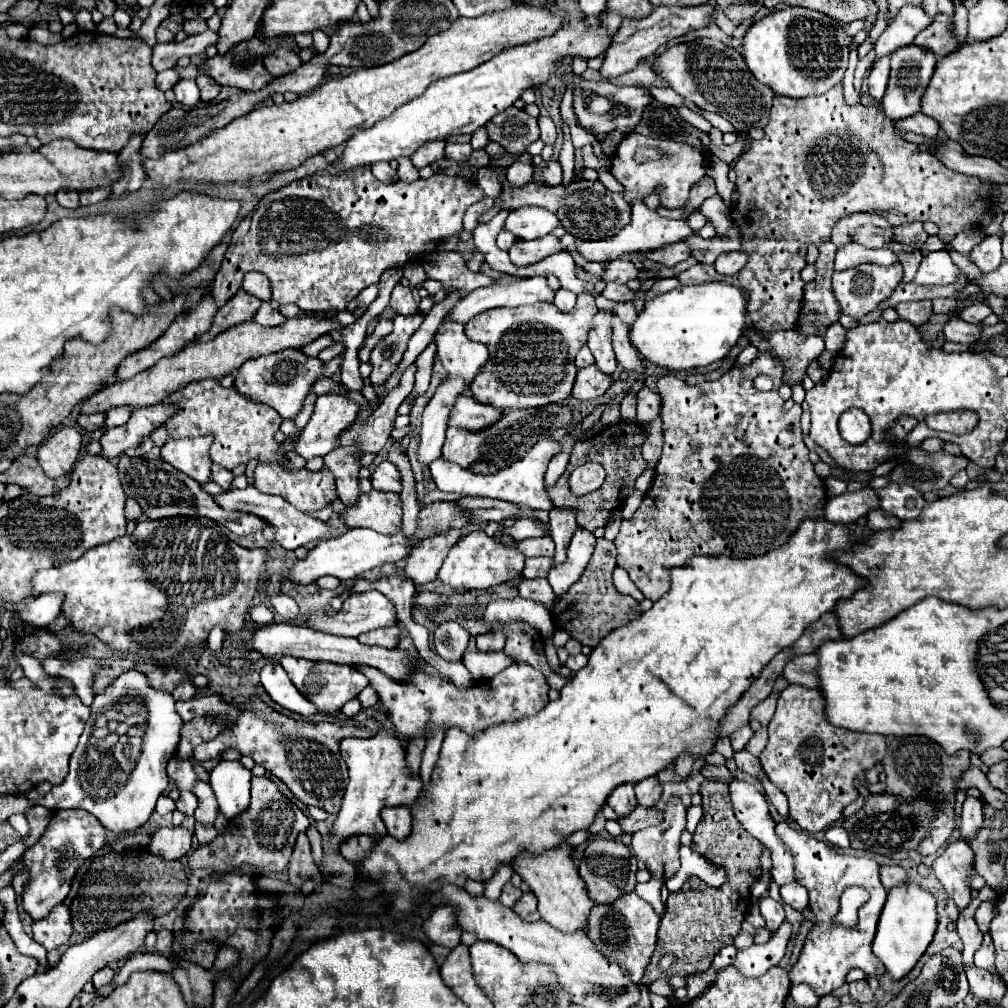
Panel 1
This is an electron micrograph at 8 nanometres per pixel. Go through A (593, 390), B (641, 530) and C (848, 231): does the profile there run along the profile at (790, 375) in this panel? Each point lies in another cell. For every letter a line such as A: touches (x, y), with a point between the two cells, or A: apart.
A: apart
B: touches (776, 357)
C: apart

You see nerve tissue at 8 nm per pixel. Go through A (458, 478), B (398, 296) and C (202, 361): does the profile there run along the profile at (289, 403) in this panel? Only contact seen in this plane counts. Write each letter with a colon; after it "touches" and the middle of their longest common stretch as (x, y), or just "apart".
A: apart
B: apart
C: touches (264, 355)

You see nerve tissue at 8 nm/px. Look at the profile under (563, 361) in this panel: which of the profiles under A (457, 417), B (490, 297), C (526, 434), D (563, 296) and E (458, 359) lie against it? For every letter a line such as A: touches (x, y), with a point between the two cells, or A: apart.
A: touches (484, 403)
B: touches (508, 306)
C: touches (533, 407)
D: touches (565, 311)
E: touches (479, 343)

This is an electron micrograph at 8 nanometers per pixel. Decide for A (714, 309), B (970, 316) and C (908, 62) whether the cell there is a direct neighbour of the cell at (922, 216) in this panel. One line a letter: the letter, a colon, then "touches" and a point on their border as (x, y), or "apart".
A: touches (746, 302)
B: apart
C: touches (886, 115)

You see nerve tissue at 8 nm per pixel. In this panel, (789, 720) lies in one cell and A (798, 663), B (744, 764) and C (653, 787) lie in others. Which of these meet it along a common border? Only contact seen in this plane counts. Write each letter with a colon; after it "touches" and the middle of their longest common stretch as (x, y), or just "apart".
A: touches (803, 686)
B: touches (761, 765)
C: apart

